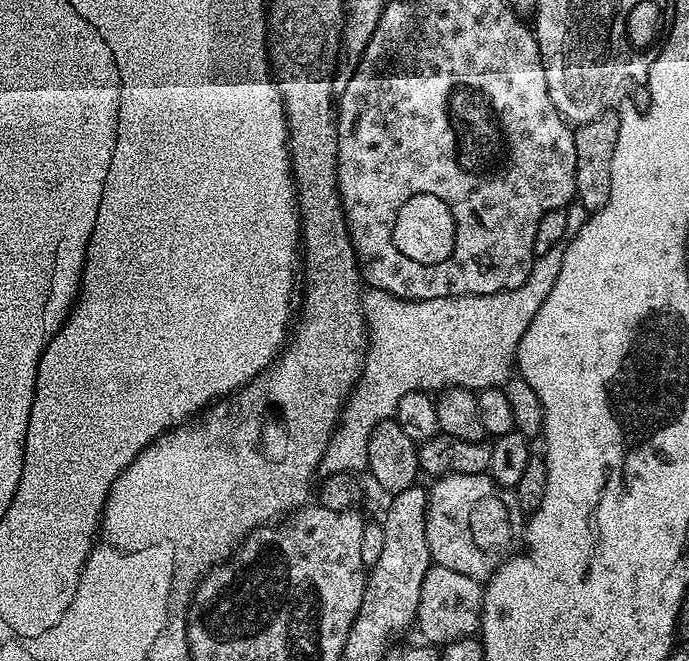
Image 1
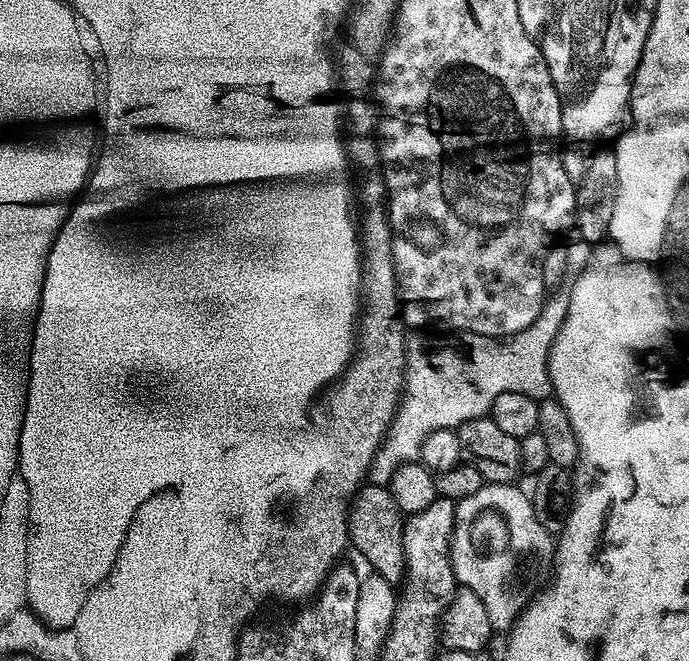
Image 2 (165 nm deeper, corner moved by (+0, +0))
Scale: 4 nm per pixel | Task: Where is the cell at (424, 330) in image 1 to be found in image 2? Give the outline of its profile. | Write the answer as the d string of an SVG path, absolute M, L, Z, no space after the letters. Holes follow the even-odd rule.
M560 286L547 293L542 310L530 326L520 332L511 333L503 338L483 334L469 335L468 348L440 348L427 353L431 358L431 366L407 365L404 377L404 390L400 404L392 419L388 432L380 442L380 449L374 454L372 465L368 468L367 483L391 485L393 477L400 466L408 461L415 461L420 455L422 442L436 429L459 429L461 424L479 416L487 416L494 406L494 398L498 394L526 394L537 402L549 399L553 395L552 379L548 373L548 355L552 349L558 330L562 330L562 322L566 318L566 310L570 306L571 287Z

